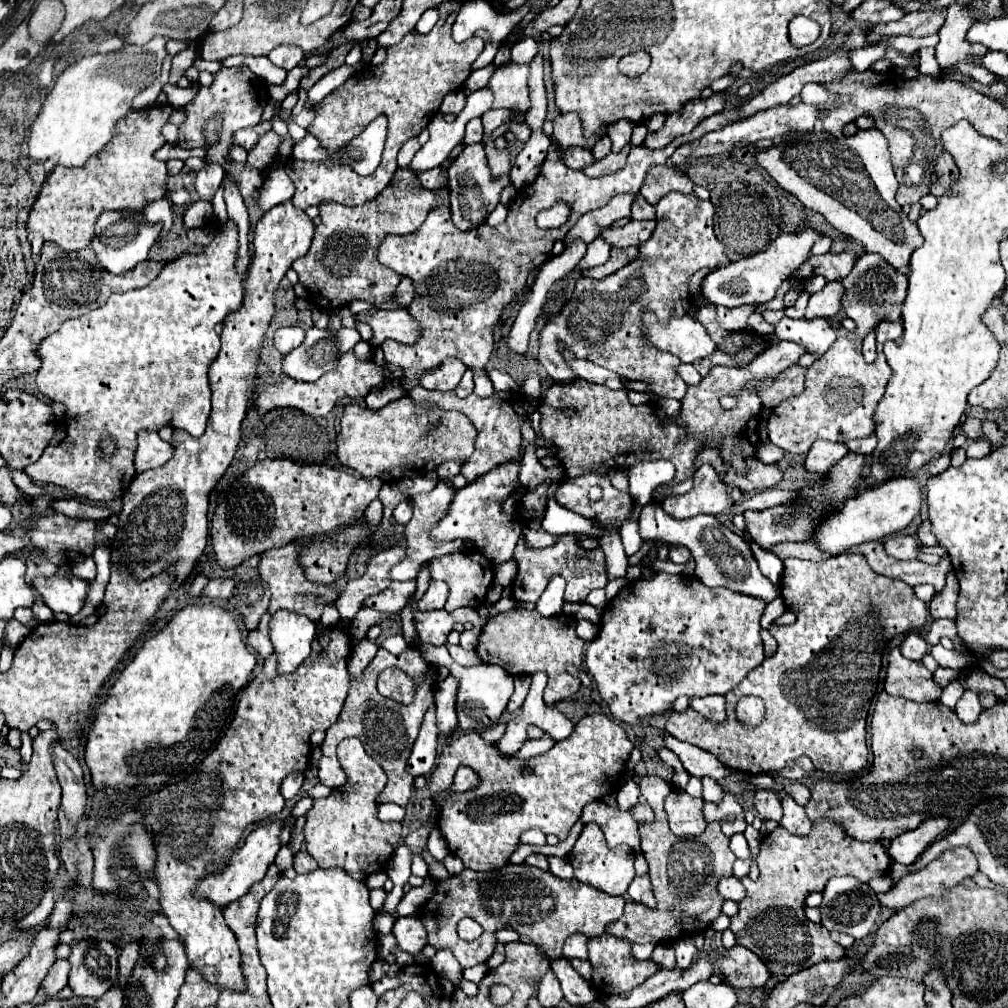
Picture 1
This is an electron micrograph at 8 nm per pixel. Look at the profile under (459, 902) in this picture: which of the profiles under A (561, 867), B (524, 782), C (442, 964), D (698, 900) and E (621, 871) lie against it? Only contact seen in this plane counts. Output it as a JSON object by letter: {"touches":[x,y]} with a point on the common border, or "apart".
{"A":{"touches":[560,877]},"B":{"touches":[484,871]},"C":{"touches":[453,955]},"D":{"touches":[619,916]},"E":{"touches":[598,888]}}

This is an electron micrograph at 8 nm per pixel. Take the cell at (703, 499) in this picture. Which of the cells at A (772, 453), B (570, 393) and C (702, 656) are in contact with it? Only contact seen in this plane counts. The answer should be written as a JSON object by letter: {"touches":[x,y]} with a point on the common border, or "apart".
{"A":"apart","B":{"touches":[713,469]},"C":"apart"}

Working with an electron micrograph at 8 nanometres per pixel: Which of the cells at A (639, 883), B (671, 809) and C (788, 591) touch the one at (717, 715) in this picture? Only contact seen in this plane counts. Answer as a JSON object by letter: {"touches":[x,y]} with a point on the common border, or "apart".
{"A":"apart","B":"apart","C":{"touches":[707,716]}}

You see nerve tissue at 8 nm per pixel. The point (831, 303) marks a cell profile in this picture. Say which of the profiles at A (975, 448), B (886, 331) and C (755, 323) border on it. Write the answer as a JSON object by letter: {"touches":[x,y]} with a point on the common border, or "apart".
{"A":"apart","B":"apart","C":"apart"}

